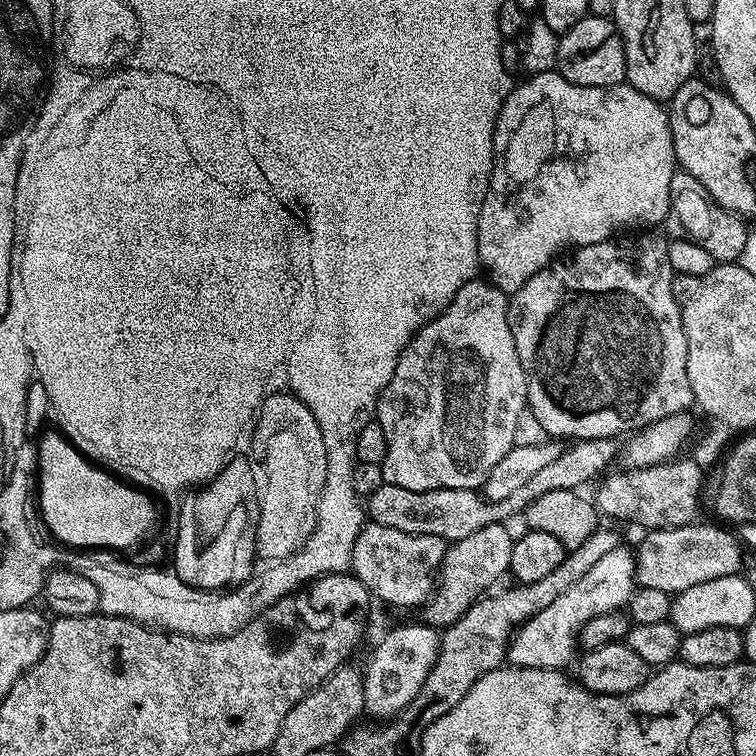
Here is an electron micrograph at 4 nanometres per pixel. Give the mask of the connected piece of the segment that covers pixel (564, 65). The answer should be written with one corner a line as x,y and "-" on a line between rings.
584,16
557,42
556,68
560,75
578,86
609,88
625,83
624,44
615,23
606,16

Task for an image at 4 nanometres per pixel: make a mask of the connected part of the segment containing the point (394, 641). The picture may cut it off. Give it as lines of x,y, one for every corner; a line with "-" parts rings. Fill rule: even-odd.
417,622
392,629
377,644
362,674
363,702
369,717
380,716
382,720
395,717
418,695
437,660
440,637
433,625

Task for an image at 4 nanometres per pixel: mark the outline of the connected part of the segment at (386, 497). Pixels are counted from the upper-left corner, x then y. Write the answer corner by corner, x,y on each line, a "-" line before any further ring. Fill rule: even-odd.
590,438
589,440
578,440
569,443
569,448
565,447
554,462
542,466
542,470
537,470
519,490
514,490
510,498
501,500
490,500
485,498
479,491
470,488
439,488
438,490
406,490
402,486
393,484
383,484
378,490
374,490
372,496
367,497
366,512
371,523
390,526
394,530
402,530
410,534
430,534
442,538
446,542
455,542
462,538
470,538
474,530
482,530
482,526
508,522
511,516
519,517
525,508
534,502
534,498
542,498
542,494
550,494
550,490
580,490
583,484
588,484
599,472
605,473
608,463
616,454
617,441
613,438

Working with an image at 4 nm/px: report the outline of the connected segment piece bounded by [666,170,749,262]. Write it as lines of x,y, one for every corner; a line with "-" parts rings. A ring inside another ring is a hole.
678,170
674,178
670,178
670,206
666,228
676,238
693,240
702,246
702,250
710,253
710,258
717,262
736,262
742,254
742,246
746,246
749,229
744,228
745,221
734,212
728,212
721,204
717,204
705,188
688,172

